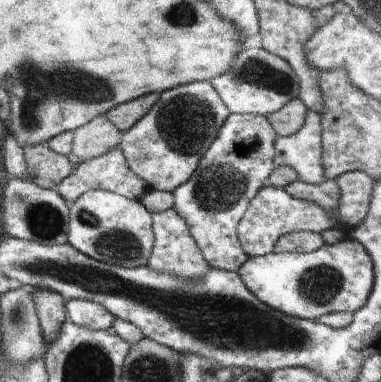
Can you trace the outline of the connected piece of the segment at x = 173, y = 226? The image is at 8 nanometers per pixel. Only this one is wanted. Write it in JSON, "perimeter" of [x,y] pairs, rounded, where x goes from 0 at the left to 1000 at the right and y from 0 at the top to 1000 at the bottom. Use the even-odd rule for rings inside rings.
{"perimeter":[[[454,545],[396,563],[404,602],[404,641],[388,675],[388,696],[409,709],[459,720],[483,736],[522,736],[551,704],[551,691],[528,665],[488,581]]]}

